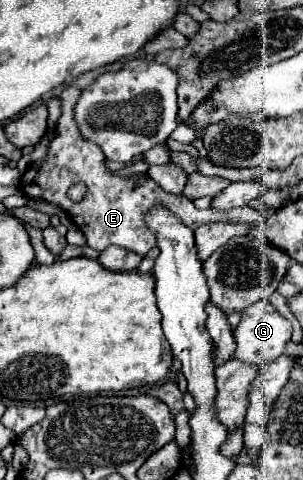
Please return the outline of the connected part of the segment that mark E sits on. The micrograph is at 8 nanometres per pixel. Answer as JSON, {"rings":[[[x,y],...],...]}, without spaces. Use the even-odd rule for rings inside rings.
{"rings":[[[67,86],[61,92],[61,102],[63,102],[63,114],[57,122],[57,138],[51,142],[49,154],[43,162],[31,164],[27,172],[21,178],[21,192],[29,198],[41,198],[45,202],[51,202],[59,208],[63,208],[69,218],[83,230],[87,236],[87,244],[95,248],[97,252],[103,252],[109,246],[121,246],[129,252],[135,252],[139,256],[147,256],[147,252],[155,246],[155,234],[145,226],[145,212],[153,206],[153,202],[165,202],[169,210],[173,210],[177,216],[181,216],[183,224],[189,226],[191,230],[197,230],[203,224],[213,224],[213,222],[233,222],[233,224],[251,224],[251,238],[259,238],[259,230],[265,224],[265,218],[261,212],[253,208],[235,208],[229,212],[217,212],[217,210],[199,210],[193,206],[193,202],[185,196],[173,196],[161,190],[157,182],[151,178],[141,178],[139,184],[133,182],[129,176],[113,176],[105,166],[103,166],[103,150],[91,142],[85,140],[79,132],[77,122],[73,122],[73,106],[77,104],[77,98],[81,98],[81,88],[77,86]],[[83,182],[87,192],[81,202],[73,202],[67,192],[73,184]]]}

